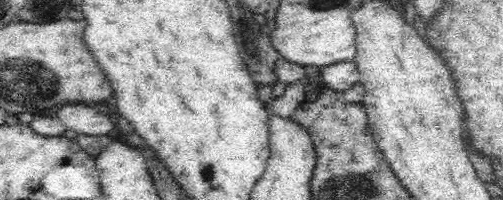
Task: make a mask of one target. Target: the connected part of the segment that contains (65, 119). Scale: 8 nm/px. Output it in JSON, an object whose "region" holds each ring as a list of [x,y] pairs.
{"region":[[[93,104],[64,105],[57,108],[54,115],[66,129],[82,135],[107,135],[107,133],[113,133],[113,127],[115,127],[112,115],[95,111]]]}

